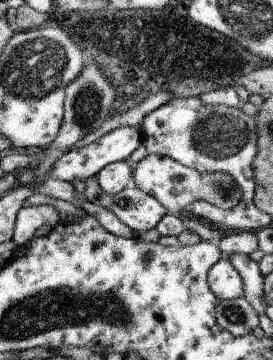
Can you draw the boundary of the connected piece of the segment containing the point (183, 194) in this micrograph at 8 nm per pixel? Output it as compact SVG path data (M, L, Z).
M148 154L133 166L132 185L143 192L154 196L171 215L180 215L182 210L188 210L191 203L206 200L214 204L215 208L230 209L242 197L242 192L231 176L227 173L203 174L198 170L183 166L171 157L160 157Z

